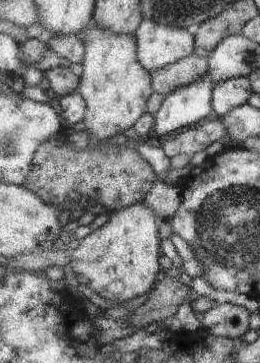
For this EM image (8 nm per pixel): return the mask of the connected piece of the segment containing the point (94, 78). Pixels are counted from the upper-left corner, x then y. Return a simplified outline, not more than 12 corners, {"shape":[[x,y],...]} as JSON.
{"shape":[[94,24],[79,92],[89,134],[136,127],[155,93],[136,35]]}

